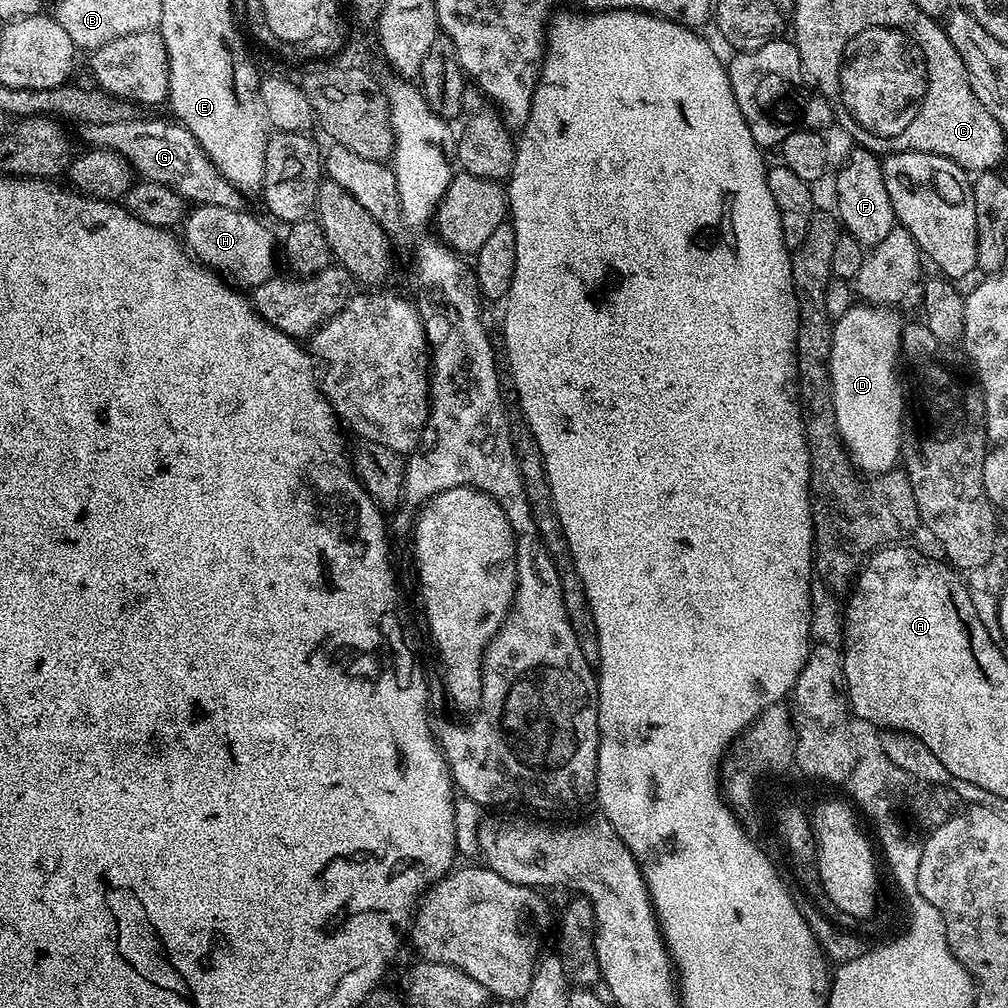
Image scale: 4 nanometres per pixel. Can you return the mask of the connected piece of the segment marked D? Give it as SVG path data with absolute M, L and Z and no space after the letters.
M860 302L835 321L828 359L834 418L848 457L864 474L893 471L901 459L902 421L906 416L896 381L896 360L898 364L901 352L902 319L891 307Z

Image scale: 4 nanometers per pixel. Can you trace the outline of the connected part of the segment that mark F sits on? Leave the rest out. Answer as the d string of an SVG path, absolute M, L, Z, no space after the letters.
M859 146L853 149L845 158L844 165L841 166L840 173L834 181L834 212L845 233L851 235L859 244L871 246L882 242L882 238L886 238L886 234L890 234L890 230L897 227L898 221L894 214L894 206L890 202L890 194L886 194L886 182L880 169L881 157Z

